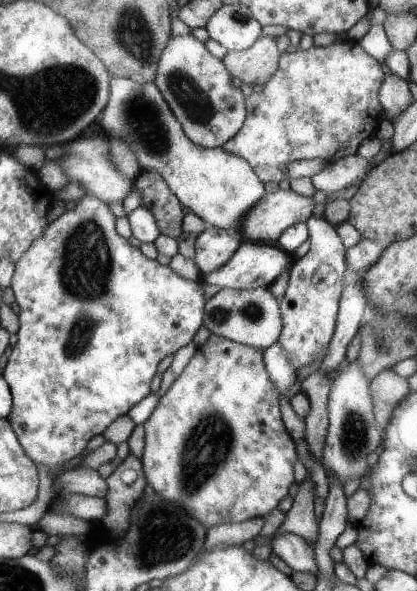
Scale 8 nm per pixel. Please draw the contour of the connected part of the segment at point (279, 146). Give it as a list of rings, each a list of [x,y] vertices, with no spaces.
[[[345,37],[341,42],[336,42],[325,47],[312,46],[307,50],[298,48],[294,51],[285,51],[279,58],[279,70],[264,84],[263,92],[261,94],[254,92],[246,99],[247,111],[249,112],[246,118],[246,124],[243,125],[243,128],[240,129],[234,137],[228,139],[221,147],[225,151],[238,155],[240,158],[251,163],[256,174],[259,175],[264,183],[268,181],[278,183],[280,180],[288,178],[284,175],[284,169],[288,162],[294,160],[317,159],[320,157],[328,163],[328,160],[332,160],[334,156],[338,158],[338,156],[342,156],[342,154],[348,154],[348,152],[352,150],[352,146],[354,146],[352,152],[356,155],[356,148],[366,140],[366,136],[372,138],[374,132],[376,132],[376,128],[378,128],[378,120],[376,120],[376,118],[378,118],[378,114],[380,114],[380,110],[382,110],[383,107],[380,106],[382,100],[380,100],[379,94],[384,80],[384,72],[382,72],[382,66],[378,64],[378,61],[374,60],[374,57],[370,56],[358,42],[350,38]]]

